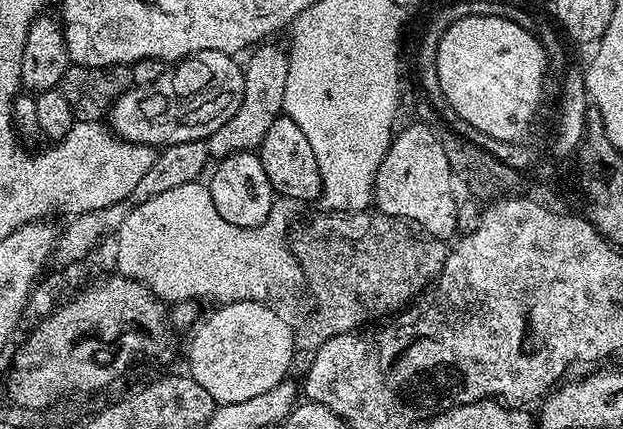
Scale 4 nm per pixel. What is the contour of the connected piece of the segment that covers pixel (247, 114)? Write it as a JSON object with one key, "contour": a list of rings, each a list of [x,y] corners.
{"contour":[[[265,42],[252,49],[247,63],[244,65],[245,81],[243,82],[244,102],[239,110],[207,141],[210,157],[224,158],[236,152],[252,152],[260,149],[267,130],[271,130],[271,122],[282,115],[285,103],[283,94],[287,90],[287,74],[289,73],[289,53],[277,42]]]}

